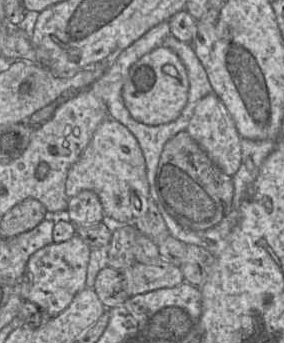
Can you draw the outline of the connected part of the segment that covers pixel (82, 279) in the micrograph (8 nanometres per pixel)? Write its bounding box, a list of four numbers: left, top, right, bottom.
[21,235,91,318]

